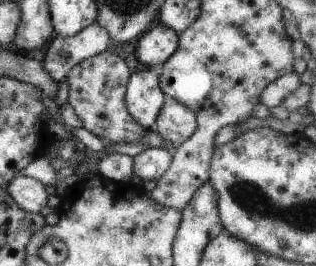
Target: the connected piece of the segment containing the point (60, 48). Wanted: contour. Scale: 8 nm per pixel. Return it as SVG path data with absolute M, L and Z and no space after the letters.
M94 21L74 35L66 37L54 35L48 43L46 56L40 63L58 87L73 65L97 53L110 50L111 47L108 32Z

